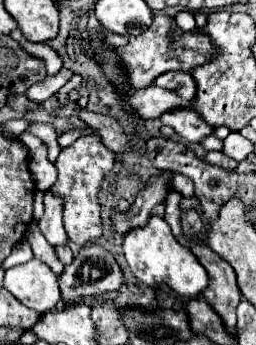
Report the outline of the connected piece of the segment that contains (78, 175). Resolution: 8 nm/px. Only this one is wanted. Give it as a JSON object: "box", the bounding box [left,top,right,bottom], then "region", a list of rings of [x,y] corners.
{"box":[53,135,115,247],"region":[[[97,135],[79,137],[71,147],[61,149],[59,159],[55,163],[55,167],[59,171],[59,179],[55,181],[53,191],[57,191],[57,195],[65,197],[63,225],[65,225],[67,237],[81,247],[89,241],[95,241],[103,233],[101,217],[99,217],[101,207],[97,203],[97,195],[99,195],[101,179],[113,169],[113,165],[115,165],[115,155],[101,143],[101,139]]]}

